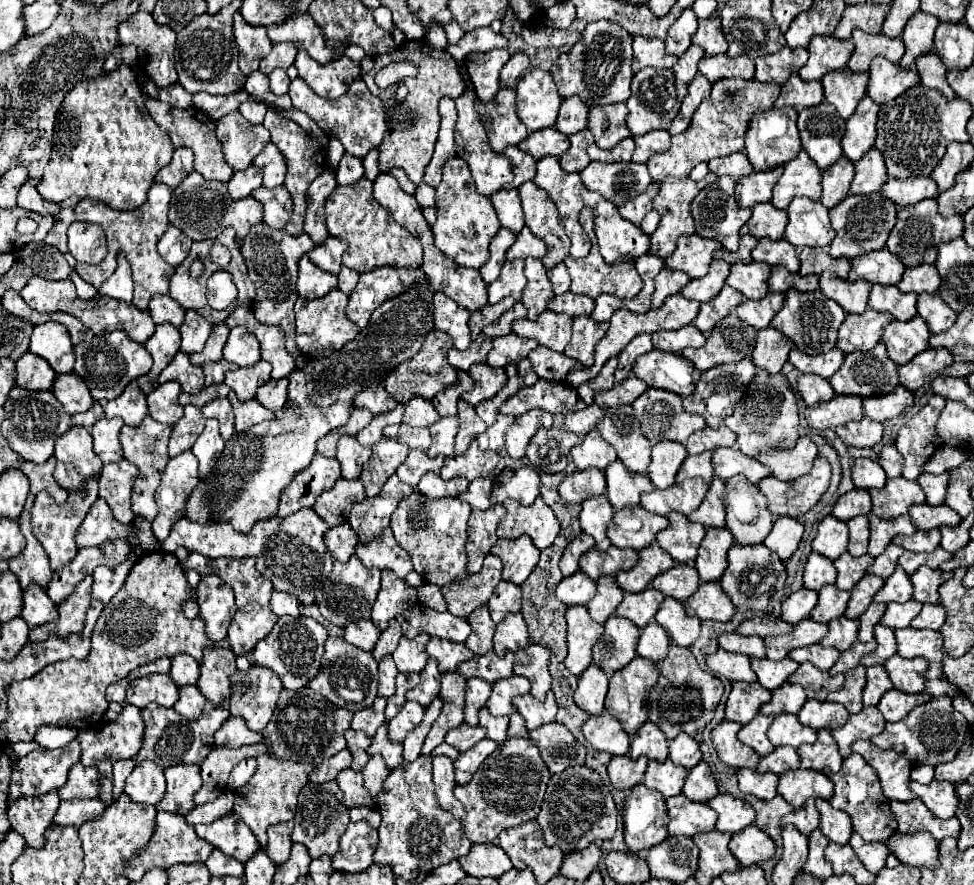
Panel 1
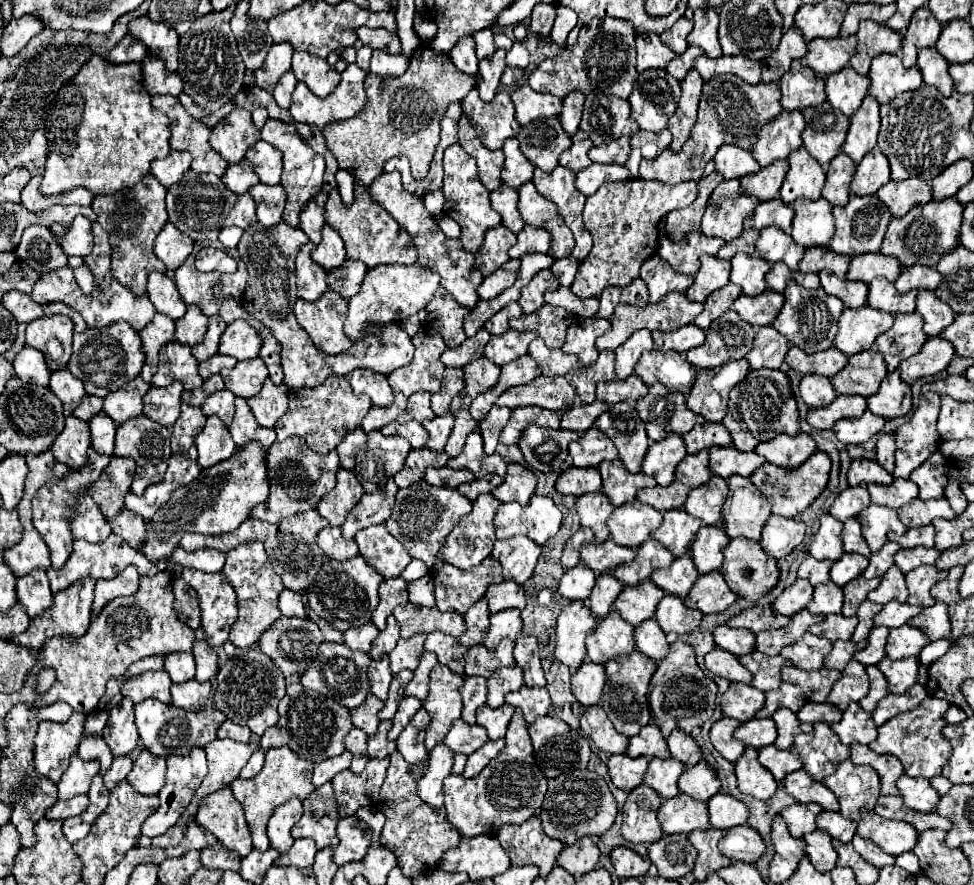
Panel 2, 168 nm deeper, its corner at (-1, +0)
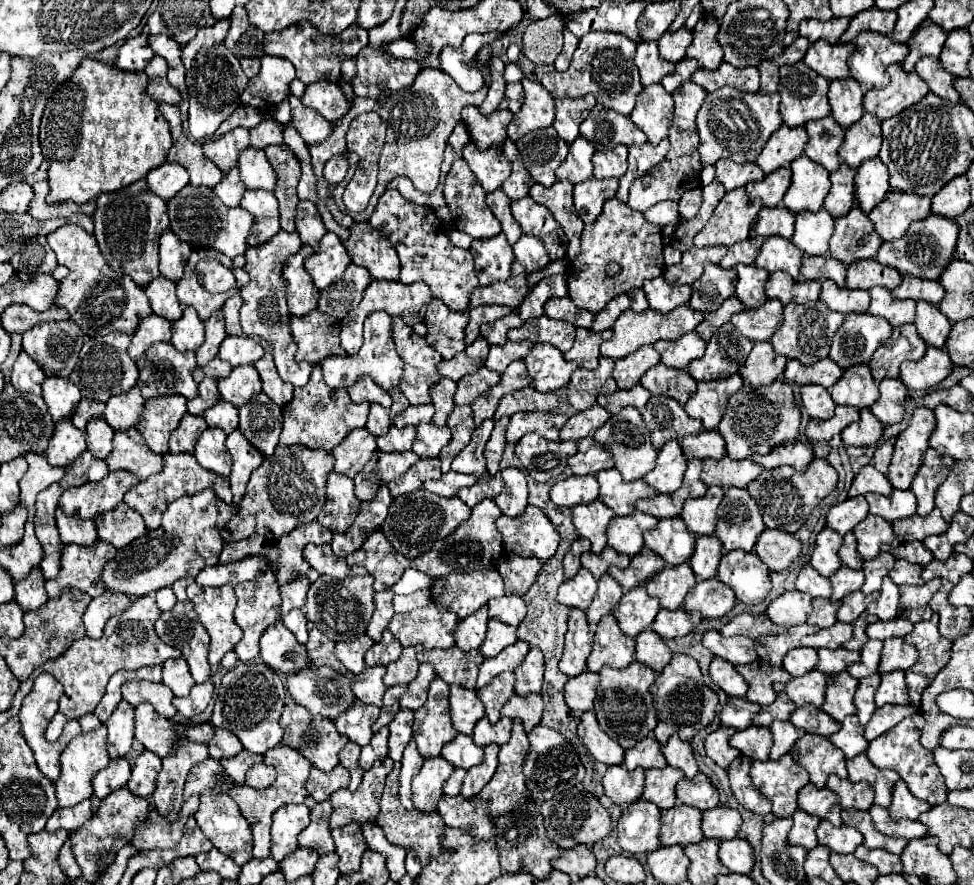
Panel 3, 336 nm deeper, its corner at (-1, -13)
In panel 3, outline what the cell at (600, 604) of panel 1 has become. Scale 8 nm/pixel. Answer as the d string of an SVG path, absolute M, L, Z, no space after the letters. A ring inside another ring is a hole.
M603 574L599 580L599 588L597 588L597 594L591 602L591 606L587 608L587 620L591 626L597 626L599 620L605 616L605 614L611 614L615 604L619 602L619 598L623 596L623 588L609 576L609 574Z

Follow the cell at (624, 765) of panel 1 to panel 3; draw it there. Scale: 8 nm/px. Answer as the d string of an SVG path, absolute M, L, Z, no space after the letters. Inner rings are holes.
M611 766L603 776L605 794L621 806L633 804L641 798L645 786L645 770L635 768L627 770L625 766Z

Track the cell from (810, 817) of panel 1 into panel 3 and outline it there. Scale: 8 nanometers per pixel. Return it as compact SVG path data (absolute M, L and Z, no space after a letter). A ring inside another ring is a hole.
M795 810L793 814L793 828L789 830L789 842L795 846L803 846L805 850L811 850L817 846L815 828L819 826L819 818L805 814L803 810Z

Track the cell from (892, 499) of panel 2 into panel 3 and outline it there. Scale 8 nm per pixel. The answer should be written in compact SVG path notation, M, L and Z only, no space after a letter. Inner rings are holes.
M893 490L891 496L865 494L869 502L869 512L885 518L887 522L895 522L899 518L907 518L917 512L917 500L909 490Z

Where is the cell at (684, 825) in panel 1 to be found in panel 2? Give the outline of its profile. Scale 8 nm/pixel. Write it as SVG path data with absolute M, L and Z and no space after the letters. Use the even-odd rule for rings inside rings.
M679 793L673 799L667 799L659 807L659 821L665 835L673 833L691 833L695 829L709 829L709 817L707 817L707 805L703 801L691 799L683 793Z

